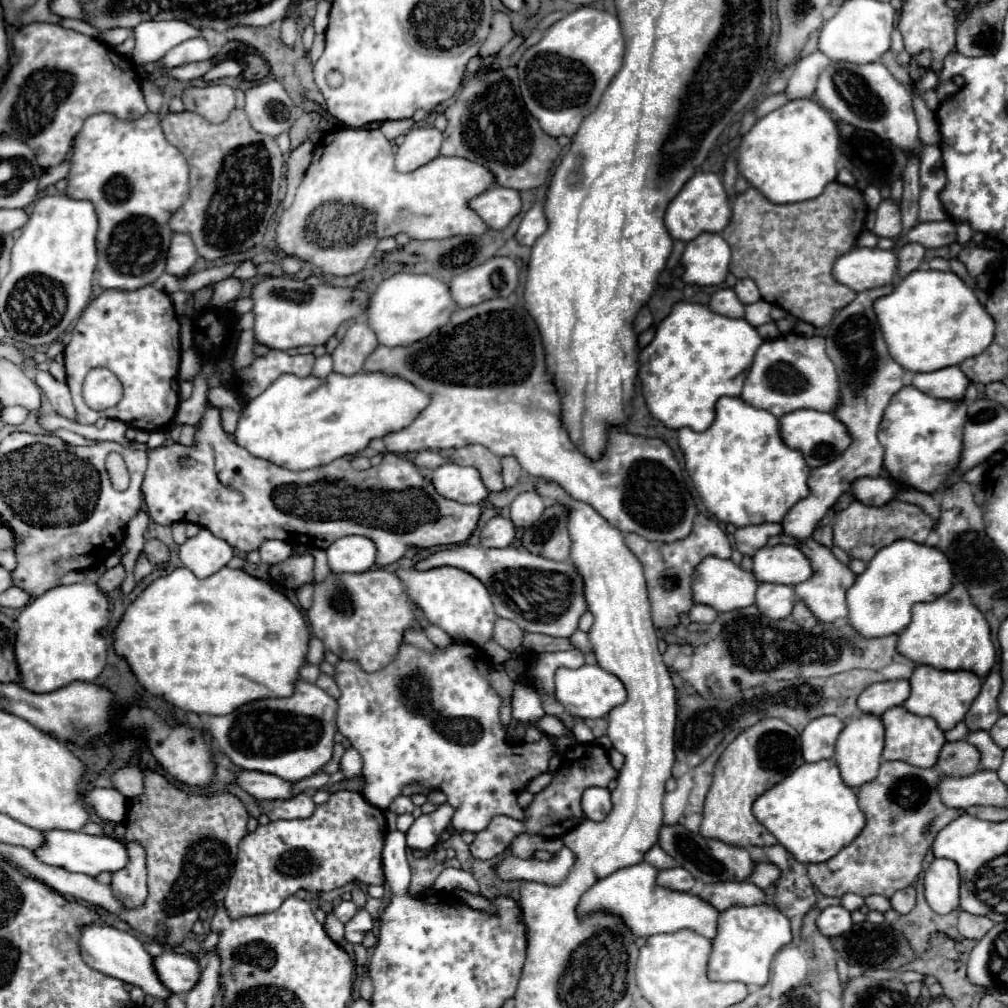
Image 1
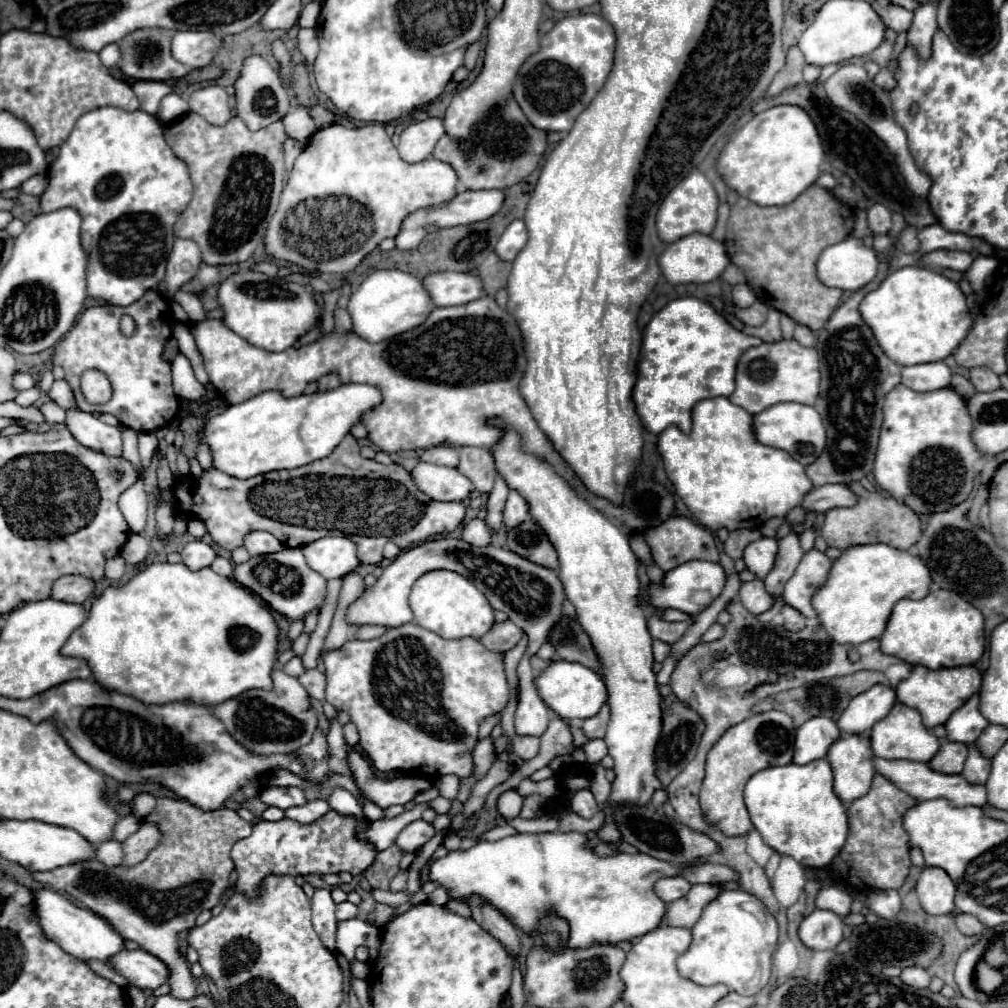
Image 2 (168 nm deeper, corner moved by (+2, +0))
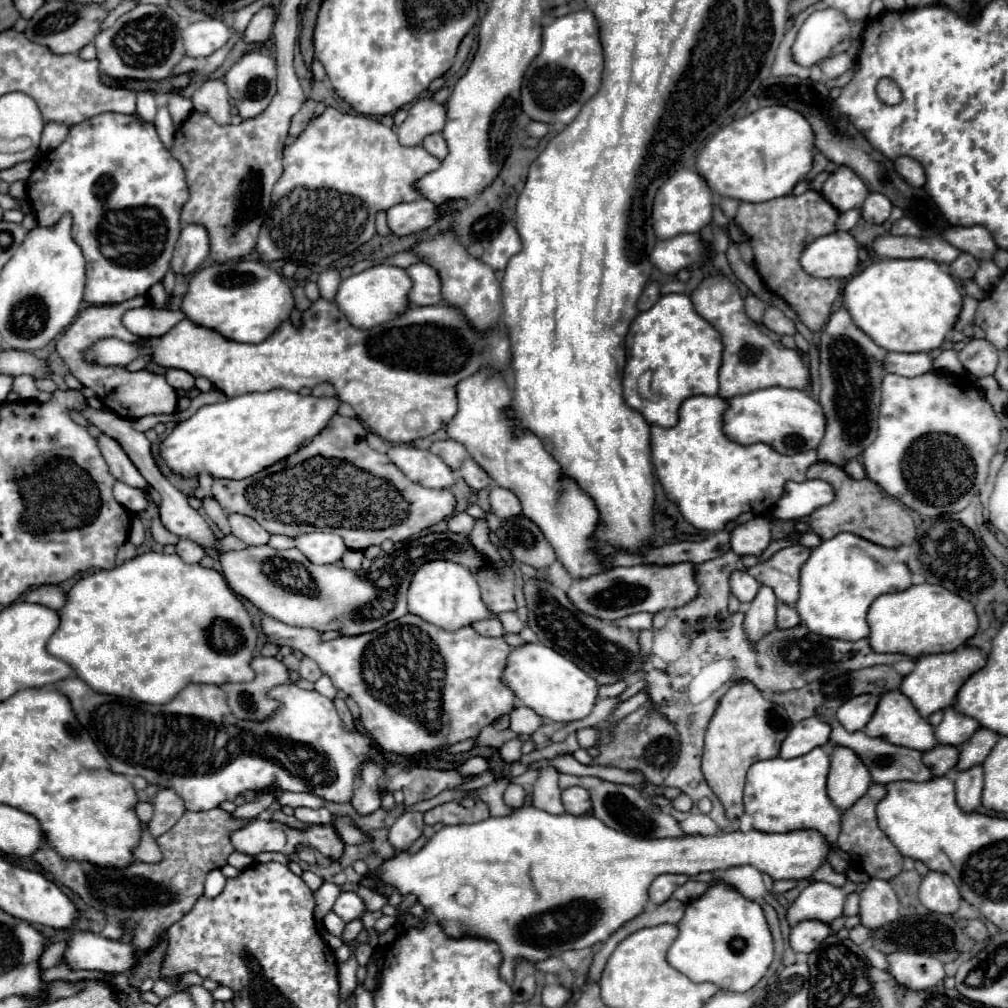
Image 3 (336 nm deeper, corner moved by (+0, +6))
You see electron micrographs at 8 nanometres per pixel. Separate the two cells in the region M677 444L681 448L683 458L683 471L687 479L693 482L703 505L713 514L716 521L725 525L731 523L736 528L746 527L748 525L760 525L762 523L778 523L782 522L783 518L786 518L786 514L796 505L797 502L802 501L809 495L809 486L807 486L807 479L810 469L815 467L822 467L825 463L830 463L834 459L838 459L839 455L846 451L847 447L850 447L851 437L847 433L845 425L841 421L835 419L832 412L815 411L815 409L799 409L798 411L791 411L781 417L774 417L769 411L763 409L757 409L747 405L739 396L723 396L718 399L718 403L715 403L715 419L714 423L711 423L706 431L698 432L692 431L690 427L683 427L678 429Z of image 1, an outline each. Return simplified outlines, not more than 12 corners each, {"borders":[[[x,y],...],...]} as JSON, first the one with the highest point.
{"borders":[[[718,399],[678,429],[687,479],[721,525],[780,524],[810,468],[778,418]],[[799,409],[781,415],[781,439],[810,469],[850,447],[832,412]]]}

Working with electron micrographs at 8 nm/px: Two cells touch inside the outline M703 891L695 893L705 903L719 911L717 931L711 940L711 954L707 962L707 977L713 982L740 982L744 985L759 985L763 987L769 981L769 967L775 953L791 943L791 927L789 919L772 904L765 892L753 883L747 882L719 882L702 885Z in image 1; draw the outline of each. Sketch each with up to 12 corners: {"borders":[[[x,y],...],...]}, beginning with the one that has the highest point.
{"borders":[[[747,882],[702,885],[695,893],[717,911],[768,901]],[[770,900],[719,911],[707,977],[763,987],[789,919]]]}

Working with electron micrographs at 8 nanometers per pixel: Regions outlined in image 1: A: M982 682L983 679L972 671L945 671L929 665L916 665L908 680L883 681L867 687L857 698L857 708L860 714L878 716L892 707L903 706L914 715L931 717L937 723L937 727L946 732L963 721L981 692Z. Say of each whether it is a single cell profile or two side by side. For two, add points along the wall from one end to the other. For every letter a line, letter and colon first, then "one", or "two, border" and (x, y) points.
A: two, border (908, 679), (910, 690), (902, 705)

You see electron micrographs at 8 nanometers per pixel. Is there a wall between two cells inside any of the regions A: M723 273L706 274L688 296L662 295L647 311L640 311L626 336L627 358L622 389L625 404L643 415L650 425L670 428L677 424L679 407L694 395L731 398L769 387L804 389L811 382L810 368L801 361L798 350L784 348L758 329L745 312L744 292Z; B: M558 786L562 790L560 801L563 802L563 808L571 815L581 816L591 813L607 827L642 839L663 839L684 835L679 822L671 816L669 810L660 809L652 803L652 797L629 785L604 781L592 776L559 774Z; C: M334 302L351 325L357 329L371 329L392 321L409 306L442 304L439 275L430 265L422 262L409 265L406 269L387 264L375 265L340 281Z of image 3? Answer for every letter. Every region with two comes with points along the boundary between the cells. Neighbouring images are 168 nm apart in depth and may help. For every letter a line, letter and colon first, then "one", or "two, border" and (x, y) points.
A: two, border (689, 296), (694, 310), (715, 329), (722, 343), (722, 352), (717, 372), (718, 393)
B: two, border (562, 790), (568, 786), (582, 786), (589, 795), (591, 812)
C: two, border (405, 269), (404, 271), (411, 282), (406, 295), (410, 305)

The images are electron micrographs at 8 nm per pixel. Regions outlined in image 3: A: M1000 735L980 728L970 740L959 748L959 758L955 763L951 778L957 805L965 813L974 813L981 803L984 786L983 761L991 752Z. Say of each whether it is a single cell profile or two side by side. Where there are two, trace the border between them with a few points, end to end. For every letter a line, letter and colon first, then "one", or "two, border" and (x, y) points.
A: two, border (981, 765), (975, 764), (969, 768), (954, 771)

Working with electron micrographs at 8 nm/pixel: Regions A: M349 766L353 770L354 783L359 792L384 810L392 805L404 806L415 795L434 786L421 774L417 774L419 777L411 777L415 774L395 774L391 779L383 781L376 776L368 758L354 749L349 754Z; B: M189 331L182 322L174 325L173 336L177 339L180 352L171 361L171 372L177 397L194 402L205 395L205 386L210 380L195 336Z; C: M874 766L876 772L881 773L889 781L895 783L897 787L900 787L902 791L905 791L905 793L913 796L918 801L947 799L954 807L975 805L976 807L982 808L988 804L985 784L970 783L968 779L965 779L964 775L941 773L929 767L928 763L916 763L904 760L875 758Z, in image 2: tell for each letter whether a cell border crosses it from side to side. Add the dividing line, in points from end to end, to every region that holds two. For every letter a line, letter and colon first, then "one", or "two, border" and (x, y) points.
A: one
B: two, border (179, 352), (190, 362), (193, 374), (205, 385)
C: one

